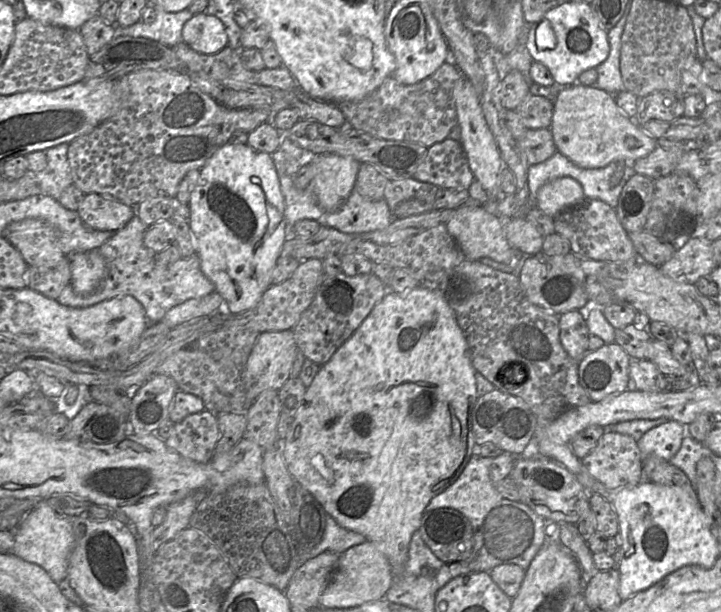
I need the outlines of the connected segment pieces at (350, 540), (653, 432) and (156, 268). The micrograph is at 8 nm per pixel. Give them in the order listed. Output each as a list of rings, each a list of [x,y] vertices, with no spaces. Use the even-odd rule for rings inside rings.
[[[327,514],[326,527],[321,542],[309,553],[301,555],[301,565],[326,551],[341,555],[349,548],[359,545],[366,540],[365,536],[339,526]]]
[[[667,420],[647,431],[637,441],[642,455],[642,465],[644,458],[649,456],[670,461],[681,448],[683,438],[686,435],[686,426],[675,420]]]
[[[135,215],[99,247],[99,252],[106,262],[107,274],[97,290],[88,295],[79,295],[74,292],[71,285],[67,285],[56,300],[63,306],[85,308],[130,295],[143,306],[149,324],[155,324],[159,323],[173,307],[215,291],[215,285],[201,271],[200,259],[196,253],[187,258],[180,258],[170,265],[158,263],[155,253],[144,244],[146,230],[147,226]]]

